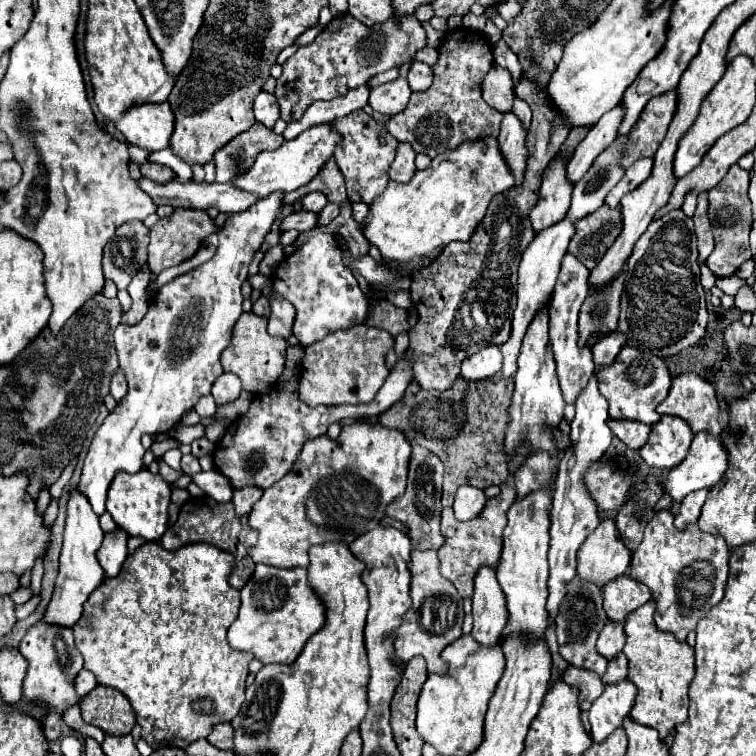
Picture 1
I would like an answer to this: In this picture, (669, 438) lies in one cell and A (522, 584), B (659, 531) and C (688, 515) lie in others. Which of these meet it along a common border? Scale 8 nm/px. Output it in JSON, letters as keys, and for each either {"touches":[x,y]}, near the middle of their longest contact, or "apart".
{"A":"apart","B":"apart","C":"apart"}

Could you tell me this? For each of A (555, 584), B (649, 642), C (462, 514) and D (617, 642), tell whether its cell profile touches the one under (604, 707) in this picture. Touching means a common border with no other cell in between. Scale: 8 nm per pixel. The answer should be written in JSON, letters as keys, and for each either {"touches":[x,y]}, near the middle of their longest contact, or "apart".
{"A":"apart","B":{"touches":[636,694]},"C":"apart","D":"apart"}

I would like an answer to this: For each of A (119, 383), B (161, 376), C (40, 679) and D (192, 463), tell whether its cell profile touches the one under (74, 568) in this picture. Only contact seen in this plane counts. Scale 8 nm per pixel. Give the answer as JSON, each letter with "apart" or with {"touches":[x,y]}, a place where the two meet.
{"A":"apart","B":{"touches":[88,501]},"C":{"touches":[56,623]},"D":"apart"}

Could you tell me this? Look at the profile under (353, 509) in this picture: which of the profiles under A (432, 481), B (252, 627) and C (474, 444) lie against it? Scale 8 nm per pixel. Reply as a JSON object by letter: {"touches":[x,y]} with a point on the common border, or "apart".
{"A":{"touches":[406,480]},"B":{"touches":[281,567]},"C":{"touches":[396,430]}}

